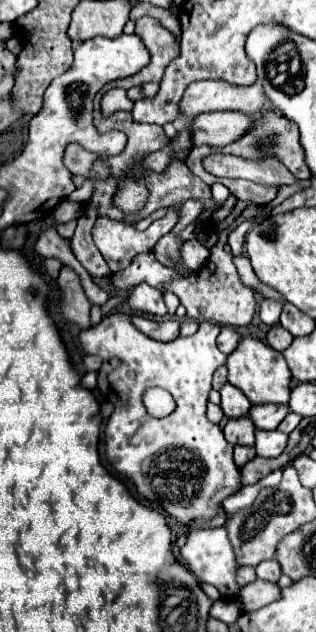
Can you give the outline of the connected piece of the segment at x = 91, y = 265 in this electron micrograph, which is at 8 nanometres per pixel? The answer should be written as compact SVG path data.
M91 208L79 218L79 226L70 240L71 248L83 268L91 276L109 276L111 270L109 270L107 262L103 260L103 256L99 254L99 250L91 238L91 228L93 228L97 216L99 216L97 208Z

